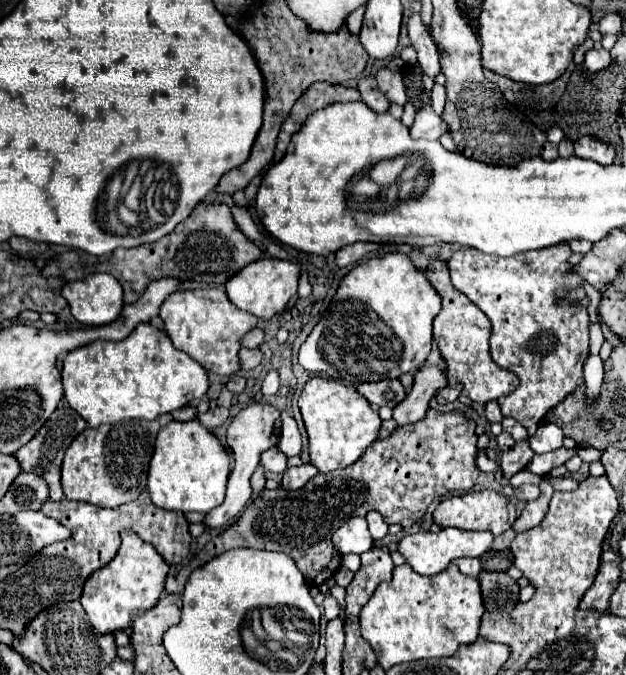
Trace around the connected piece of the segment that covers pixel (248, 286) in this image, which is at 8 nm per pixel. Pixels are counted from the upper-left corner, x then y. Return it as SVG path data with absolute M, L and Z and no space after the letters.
M257 259L243 267L227 281L227 297L239 309L253 313L257 319L271 319L273 315L283 313L289 299L297 293L297 281L301 277L301 269L293 261L283 259Z

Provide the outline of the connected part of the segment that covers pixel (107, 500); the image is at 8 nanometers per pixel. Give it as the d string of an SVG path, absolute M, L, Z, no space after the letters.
M173 415L159 417L155 421L143 421L143 419L133 419L133 421L121 421L115 425L101 425L101 427L87 427L81 431L71 445L65 451L61 467L61 485L63 493L67 499L73 501L85 501L85 503L95 503L99 507L117 507L127 501L137 499L145 487L147 487L147 469L149 461L153 457L153 447L155 447L155 437L157 433L167 425L175 421Z

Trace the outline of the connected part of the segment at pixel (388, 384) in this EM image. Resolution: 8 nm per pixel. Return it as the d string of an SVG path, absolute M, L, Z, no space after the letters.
M383 379L377 383L357 383L357 393L361 393L371 405L395 407L405 399L405 389L399 379Z

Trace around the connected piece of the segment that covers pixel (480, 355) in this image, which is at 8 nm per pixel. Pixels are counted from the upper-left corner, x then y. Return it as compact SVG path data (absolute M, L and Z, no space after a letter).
M433 259L429 263L429 271L427 271L427 279L435 285L435 289L439 291L439 297L443 301L439 315L433 321L433 337L437 337L437 347L441 349L441 355L447 363L447 375L449 381L457 381L463 385L463 395L469 397L473 403L479 405L487 405L493 399L511 395L517 385L519 379L513 373L507 373L505 369L499 369L489 355L489 337L491 337L491 321L487 319L487 315L483 315L481 309L477 309L467 297L463 297L463 293L459 293L451 281L449 281L449 269L445 265L445 261L441 259Z

